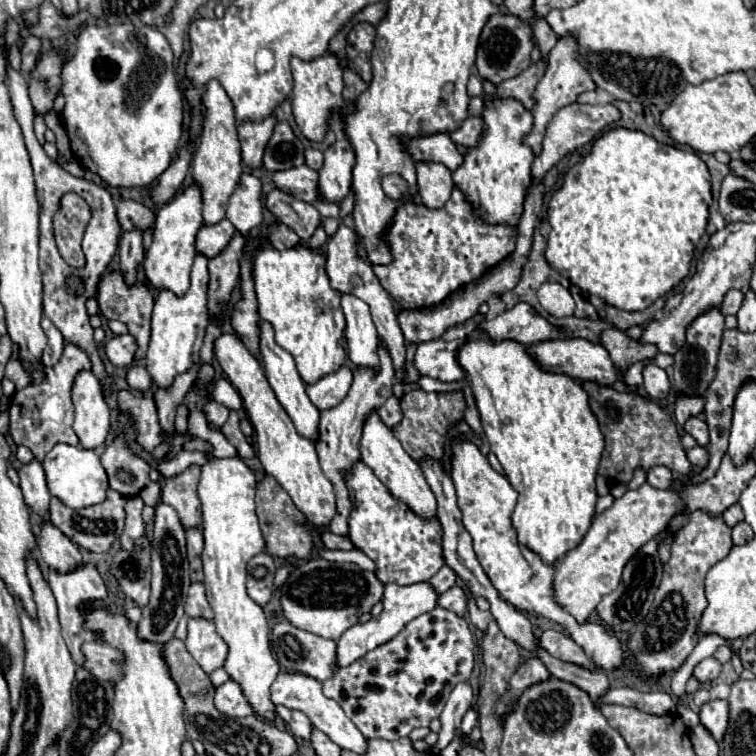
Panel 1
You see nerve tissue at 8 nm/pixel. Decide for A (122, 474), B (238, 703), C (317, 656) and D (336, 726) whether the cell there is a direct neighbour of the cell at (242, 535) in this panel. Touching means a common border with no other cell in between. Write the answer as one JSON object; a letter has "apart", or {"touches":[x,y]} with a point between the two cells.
{"A":"apart","B":{"touches":[244,694]},"C":{"touches":[271,651]},"D":{"touches":[269,690]}}

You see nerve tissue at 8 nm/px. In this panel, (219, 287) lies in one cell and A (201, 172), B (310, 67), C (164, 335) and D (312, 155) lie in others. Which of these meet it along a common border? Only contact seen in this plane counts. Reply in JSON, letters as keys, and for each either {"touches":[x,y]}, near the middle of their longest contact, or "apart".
{"A":"apart","B":"apart","C":{"touches":[208,289]},"D":"apart"}

